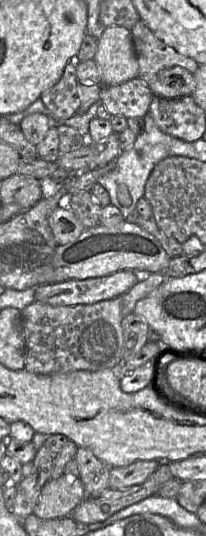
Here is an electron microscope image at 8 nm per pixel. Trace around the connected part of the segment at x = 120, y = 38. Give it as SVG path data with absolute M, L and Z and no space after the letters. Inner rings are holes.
M106 27L97 40L93 59L100 74L101 86L115 86L138 77L138 60L131 31L125 27Z

